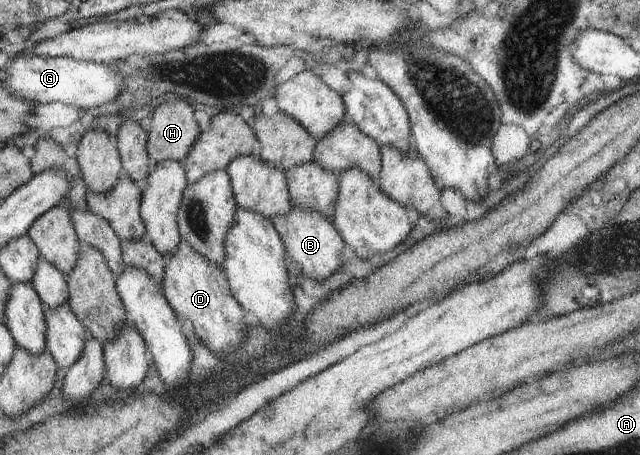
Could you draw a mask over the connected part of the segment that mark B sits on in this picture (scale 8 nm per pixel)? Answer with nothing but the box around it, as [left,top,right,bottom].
[271,206,345,280]

